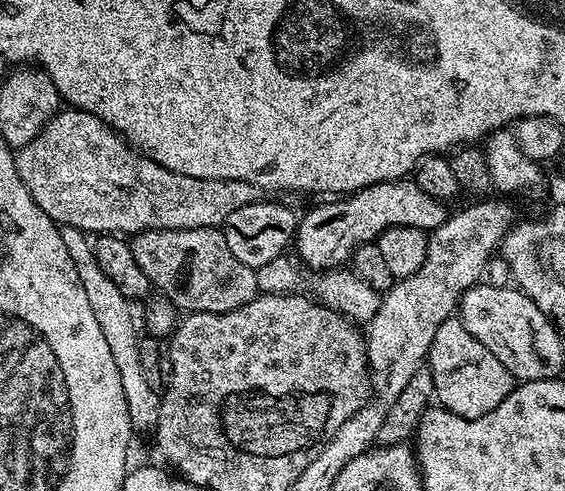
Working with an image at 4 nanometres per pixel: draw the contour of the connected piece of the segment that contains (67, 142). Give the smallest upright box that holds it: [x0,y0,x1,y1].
[16,107,263,235]

